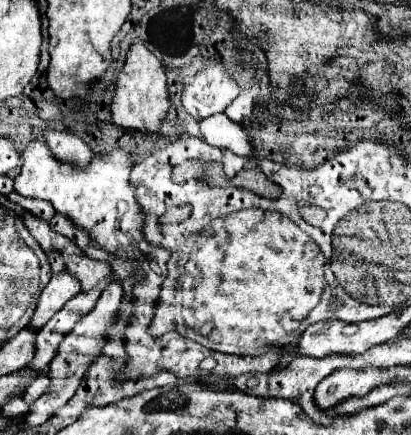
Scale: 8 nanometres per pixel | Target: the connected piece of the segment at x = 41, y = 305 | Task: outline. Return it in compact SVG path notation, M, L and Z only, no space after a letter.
M69 272L55 274L49 280L49 284L43 288L43 292L37 300L37 308L35 308L27 328L29 330L43 328L53 318L53 314L59 312L79 290L81 290L81 284Z

